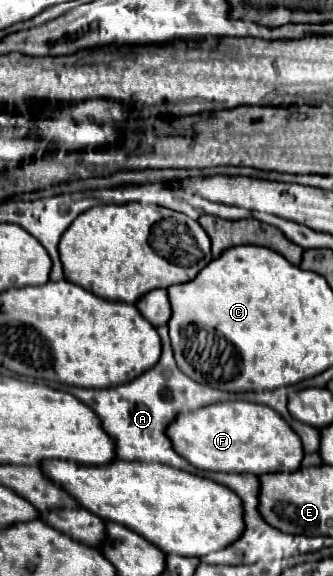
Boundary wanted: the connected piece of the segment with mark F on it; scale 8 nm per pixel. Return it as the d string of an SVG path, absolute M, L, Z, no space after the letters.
M226 401L226 403L212 403L206 407L198 407L198 409L190 409L186 413L180 413L168 427L166 427L166 435L172 441L174 451L184 457L190 465L194 465L196 469L204 469L204 471L224 471L224 473L254 473L254 475L262 475L262 473L278 473L280 469L284 471L296 471L300 467L300 461L304 457L302 453L302 443L298 439L298 435L290 429L290 425L286 425L286 421L282 417L278 417L278 413L274 413L274 409L266 409L264 405L256 405L256 403L248 403L248 401Z

